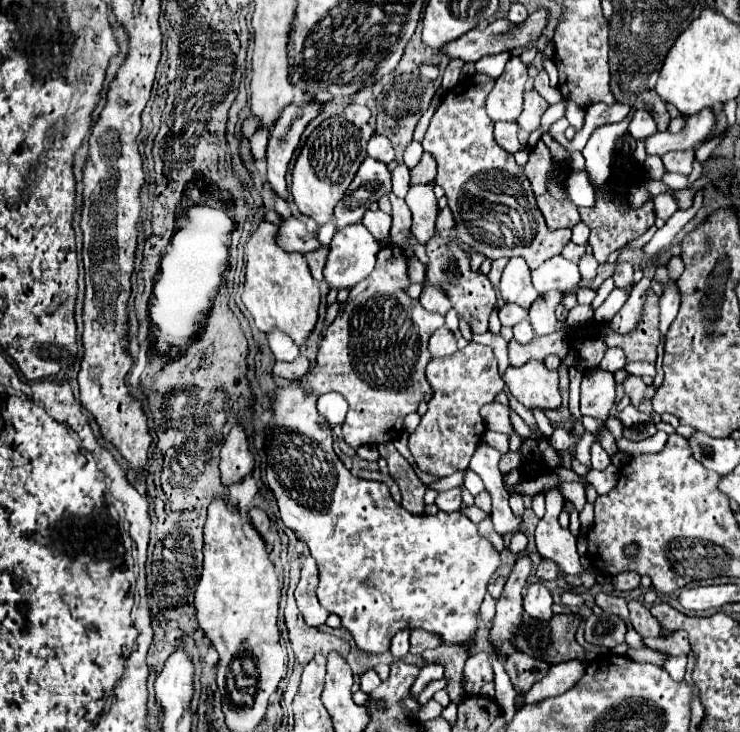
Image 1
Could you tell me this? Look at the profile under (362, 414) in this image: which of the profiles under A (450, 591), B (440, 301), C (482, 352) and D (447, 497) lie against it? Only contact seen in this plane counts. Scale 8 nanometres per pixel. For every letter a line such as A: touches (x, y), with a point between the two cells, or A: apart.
A: touches (304, 393)
B: touches (429, 310)
C: touches (428, 381)
D: apart

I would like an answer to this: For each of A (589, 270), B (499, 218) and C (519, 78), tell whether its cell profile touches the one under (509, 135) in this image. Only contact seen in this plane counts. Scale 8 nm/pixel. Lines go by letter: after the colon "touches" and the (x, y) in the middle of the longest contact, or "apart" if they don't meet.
A: apart
B: touches (497, 143)
C: touches (504, 121)

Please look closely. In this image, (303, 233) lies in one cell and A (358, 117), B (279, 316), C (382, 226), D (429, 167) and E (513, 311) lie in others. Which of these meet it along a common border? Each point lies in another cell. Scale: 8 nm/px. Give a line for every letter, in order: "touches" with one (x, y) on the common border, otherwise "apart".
A: apart
B: touches (284, 249)
C: apart
D: apart
E: apart

